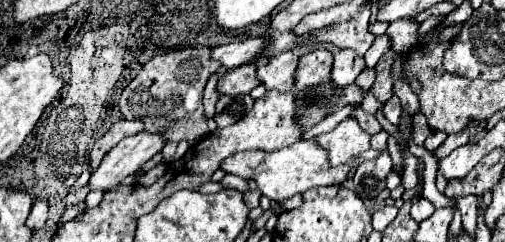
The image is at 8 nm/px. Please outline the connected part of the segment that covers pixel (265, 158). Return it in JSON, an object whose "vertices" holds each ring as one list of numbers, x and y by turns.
{"vertices":[[298,140,288,148,276,150,276,152,262,152,262,150,248,150,228,156,220,168,226,174,242,176,244,180,254,180,258,190,268,196,270,200,284,202,286,198,298,194,304,194,312,186,330,186,330,184,342,184,346,180,346,174,350,170,350,164,330,168,328,164,328,152,316,146,316,140]]}

